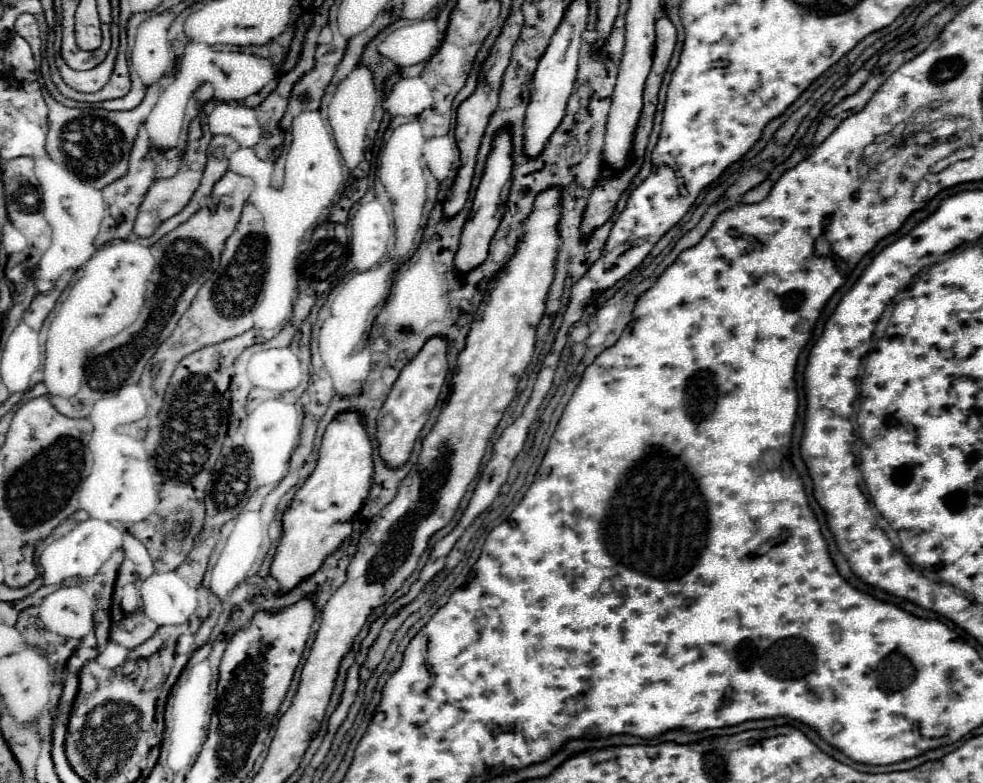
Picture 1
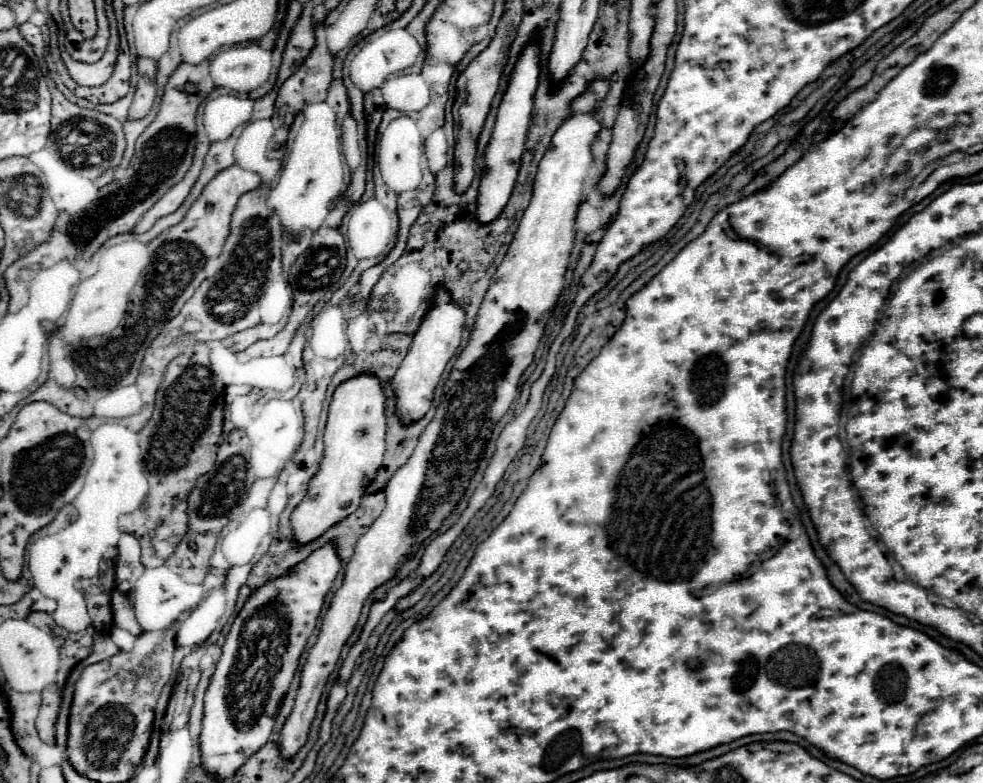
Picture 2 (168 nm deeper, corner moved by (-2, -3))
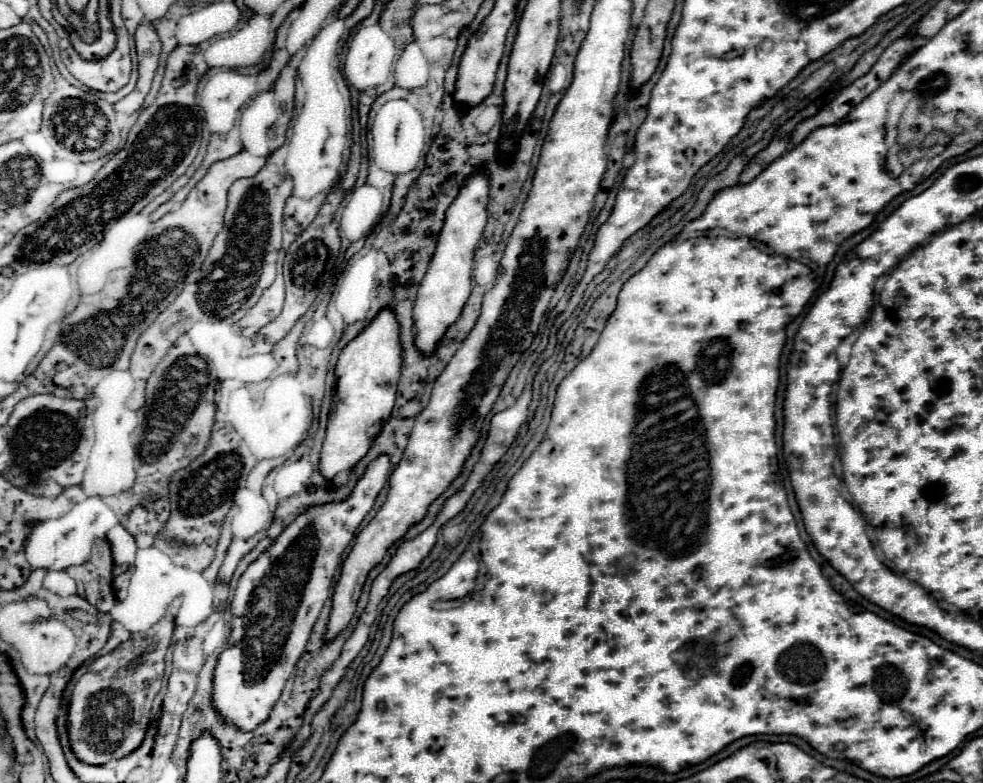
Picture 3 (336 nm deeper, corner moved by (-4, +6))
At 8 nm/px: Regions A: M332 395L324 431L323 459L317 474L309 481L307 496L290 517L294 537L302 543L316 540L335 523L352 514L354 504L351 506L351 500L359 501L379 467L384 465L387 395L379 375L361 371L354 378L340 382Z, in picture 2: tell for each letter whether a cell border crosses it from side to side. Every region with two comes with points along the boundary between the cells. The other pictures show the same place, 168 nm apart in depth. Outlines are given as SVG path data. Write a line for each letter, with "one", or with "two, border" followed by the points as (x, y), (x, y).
A: one

